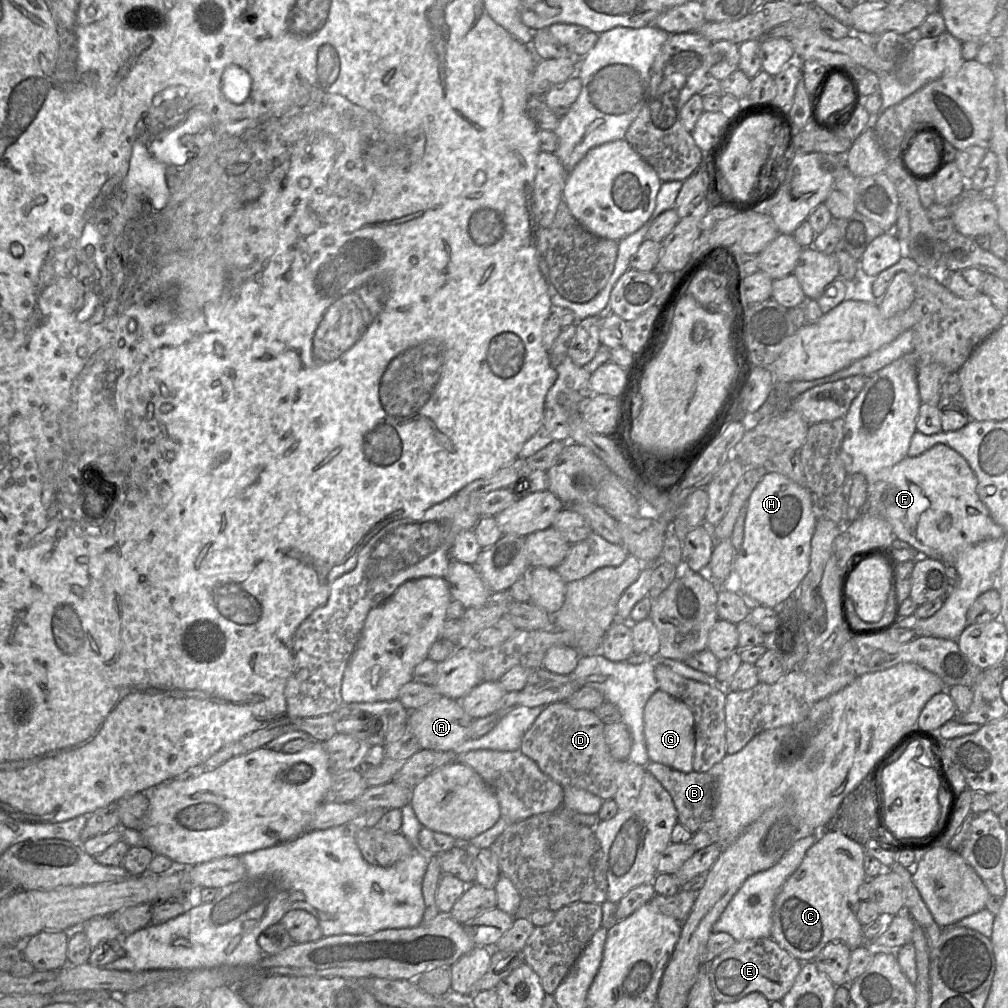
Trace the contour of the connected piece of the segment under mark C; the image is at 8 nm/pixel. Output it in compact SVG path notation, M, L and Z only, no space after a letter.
M825 829L818 835L816 842L808 849L799 867L789 876L776 896L772 916L772 939L791 956L802 963L813 961L820 951L832 941L842 941L850 948L868 944L873 949L896 950L912 942L914 920L905 910L896 914L886 931L874 941L867 943L863 935L863 925L857 918L861 900L858 887L865 880L864 846L851 840L841 832Z

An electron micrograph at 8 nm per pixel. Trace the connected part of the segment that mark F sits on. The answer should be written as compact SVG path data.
M939 443L917 457L907 456L880 472L878 480L868 484L864 512L884 519L891 526L894 537L908 543L921 557L939 560L945 566L952 565L962 550L985 540L998 539L1004 534L979 499L976 488L976 475L963 456Z

